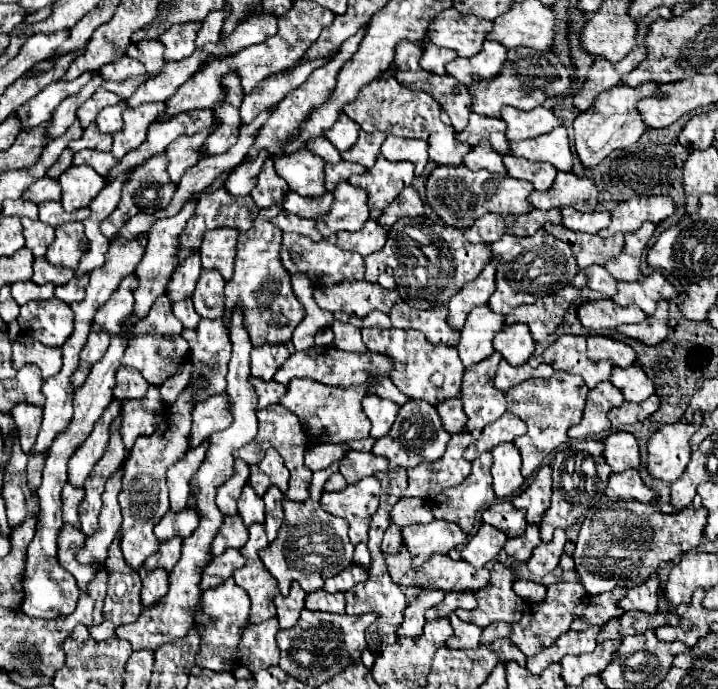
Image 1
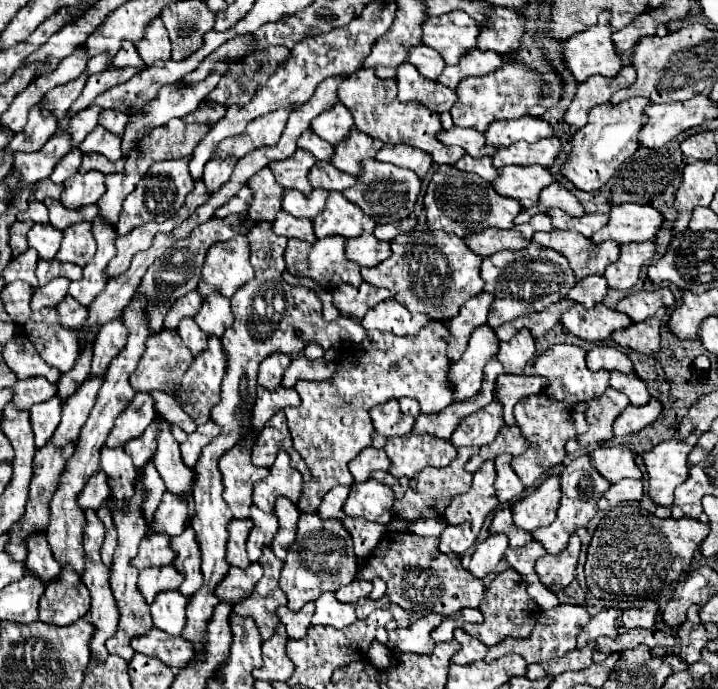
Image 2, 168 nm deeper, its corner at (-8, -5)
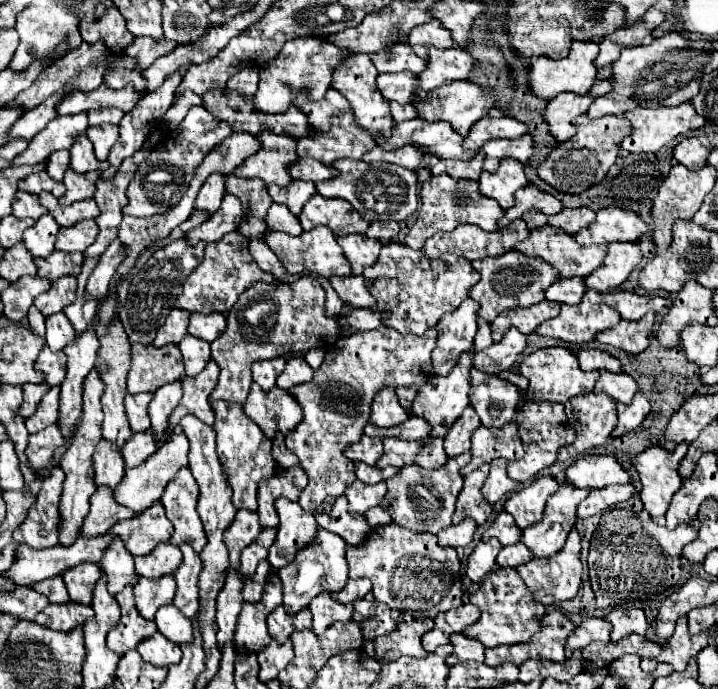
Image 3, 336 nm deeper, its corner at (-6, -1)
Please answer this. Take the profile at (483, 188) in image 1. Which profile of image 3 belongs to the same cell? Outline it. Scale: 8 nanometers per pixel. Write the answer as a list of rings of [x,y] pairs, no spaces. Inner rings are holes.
[[[443,173],[437,177],[431,177],[429,181],[423,183],[421,187],[421,209],[415,225],[411,227],[409,235],[405,237],[405,245],[413,249],[421,249],[425,239],[435,235],[437,231],[449,233],[461,223],[473,223],[479,225],[485,231],[497,231],[499,225],[497,221],[505,215],[505,211],[497,205],[495,199],[485,197],[479,193],[479,181],[475,179],[453,179],[451,175]]]

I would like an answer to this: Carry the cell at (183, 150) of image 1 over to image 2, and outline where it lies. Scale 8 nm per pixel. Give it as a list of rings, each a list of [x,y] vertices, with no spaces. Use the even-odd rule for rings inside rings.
[[[371,3],[371,5],[367,5],[363,9],[361,17],[351,21],[349,25],[333,29],[327,35],[319,35],[315,39],[303,39],[301,43],[297,43],[291,49],[289,59],[267,79],[267,83],[259,85],[255,97],[247,105],[229,107],[227,115],[221,121],[217,121],[211,127],[211,131],[203,137],[203,143],[199,143],[199,147],[195,147],[193,159],[189,161],[189,169],[191,169],[193,179],[201,179],[203,167],[211,159],[211,153],[215,151],[219,141],[223,141],[225,137],[235,137],[235,135],[243,133],[249,121],[253,121],[253,119],[257,119],[261,115],[267,115],[267,113],[271,113],[271,111],[275,111],[279,107],[297,109],[297,107],[301,107],[303,103],[307,103],[313,97],[317,85],[323,79],[339,77],[339,75],[349,77],[351,73],[355,73],[363,65],[363,59],[369,55],[373,43],[391,27],[395,11],[397,11],[395,3],[387,3],[387,5]]]

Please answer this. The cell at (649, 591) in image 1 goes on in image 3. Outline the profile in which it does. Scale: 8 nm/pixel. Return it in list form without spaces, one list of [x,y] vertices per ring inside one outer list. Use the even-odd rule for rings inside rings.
[[[613,609],[607,615],[607,619],[613,625],[611,641],[619,641],[627,633],[645,635],[645,631],[647,631],[647,619],[645,619],[643,609]]]

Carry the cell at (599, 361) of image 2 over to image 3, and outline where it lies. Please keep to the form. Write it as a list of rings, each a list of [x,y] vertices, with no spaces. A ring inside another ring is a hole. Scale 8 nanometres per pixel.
[[[581,349],[581,351],[577,351],[577,359],[579,359],[579,367],[583,371],[593,371],[593,369],[607,369],[613,373],[621,371],[619,359],[615,359],[613,355],[601,351],[601,349]]]

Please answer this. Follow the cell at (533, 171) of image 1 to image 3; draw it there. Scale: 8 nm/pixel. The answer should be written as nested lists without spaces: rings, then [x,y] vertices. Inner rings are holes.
[[[501,159],[501,165],[495,173],[483,171],[479,177],[479,187],[483,195],[497,199],[503,209],[513,207],[513,195],[517,189],[527,187],[529,179],[525,175],[525,163],[517,159]]]

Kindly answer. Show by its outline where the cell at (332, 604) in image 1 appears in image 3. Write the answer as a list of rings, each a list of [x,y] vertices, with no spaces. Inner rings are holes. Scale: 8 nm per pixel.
[[[321,593],[317,595],[311,605],[309,605],[311,613],[313,613],[313,631],[317,635],[321,635],[329,625],[333,625],[335,621],[351,621],[353,615],[353,605],[343,605],[337,603],[331,593]]]

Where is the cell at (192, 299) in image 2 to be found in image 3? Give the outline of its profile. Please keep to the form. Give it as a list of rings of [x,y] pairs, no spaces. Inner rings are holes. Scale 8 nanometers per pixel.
[[[173,309],[165,319],[165,325],[157,331],[153,345],[163,347],[167,343],[179,343],[187,333],[187,325],[189,325],[189,311]]]

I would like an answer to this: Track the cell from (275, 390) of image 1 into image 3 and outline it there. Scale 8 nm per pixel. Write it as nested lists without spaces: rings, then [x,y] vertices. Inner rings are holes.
[[[255,383],[251,385],[243,409],[269,439],[273,439],[277,431],[287,433],[297,427],[303,415],[301,405],[289,391],[279,387],[273,387],[271,391],[261,391],[261,387],[257,387]]]

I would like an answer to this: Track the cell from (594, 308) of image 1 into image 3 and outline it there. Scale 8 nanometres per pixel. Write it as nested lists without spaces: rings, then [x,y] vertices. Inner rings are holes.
[[[589,289],[579,305],[563,305],[557,317],[547,319],[537,327],[537,333],[581,345],[593,341],[599,331],[609,329],[619,321],[619,311],[605,305],[601,295]]]

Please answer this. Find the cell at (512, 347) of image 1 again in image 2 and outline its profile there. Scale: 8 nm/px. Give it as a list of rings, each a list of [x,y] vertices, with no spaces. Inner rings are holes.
[[[521,329],[513,339],[499,343],[497,359],[503,363],[507,373],[521,373],[523,367],[535,355],[535,339],[527,329]]]

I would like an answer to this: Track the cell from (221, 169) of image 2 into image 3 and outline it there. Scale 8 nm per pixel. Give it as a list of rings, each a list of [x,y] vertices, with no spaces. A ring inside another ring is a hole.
[[[213,173],[203,183],[195,201],[195,209],[205,209],[209,213],[215,213],[217,207],[221,205],[223,195],[225,195],[225,175]]]

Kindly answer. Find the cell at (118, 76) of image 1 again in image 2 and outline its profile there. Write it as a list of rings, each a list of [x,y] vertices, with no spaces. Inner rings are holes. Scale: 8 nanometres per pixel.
[[[123,43],[123,47],[113,57],[113,67],[119,69],[119,67],[125,67],[125,65],[133,65],[137,69],[143,69],[145,67],[145,63],[139,57],[139,53],[137,53],[137,49],[135,49],[133,43]]]

